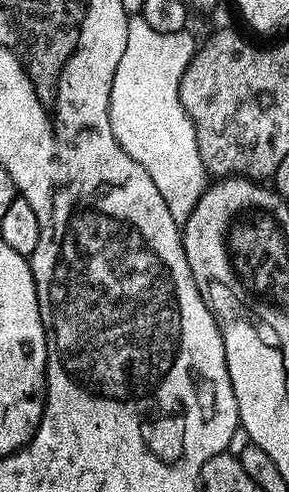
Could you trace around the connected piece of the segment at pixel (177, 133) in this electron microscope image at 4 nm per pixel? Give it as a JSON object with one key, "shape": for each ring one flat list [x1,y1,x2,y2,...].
{"shape":[[140,16,131,17,128,24,128,45,124,48,124,56,120,56,120,68,116,68,110,93,110,123,120,148,124,148,124,152,128,152,128,156,132,156,132,160,136,160,136,164,140,164,140,168,144,168,144,172,152,176,152,184,156,184,164,204,168,204,172,220,179,224,186,223,188,216,192,214,192,208,196,208,208,185,208,175,200,160,200,148,196,144,196,128,188,112,184,112,184,104,180,100,180,80,195,49,196,41,194,42,190,32,156,32]]}

